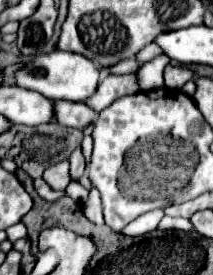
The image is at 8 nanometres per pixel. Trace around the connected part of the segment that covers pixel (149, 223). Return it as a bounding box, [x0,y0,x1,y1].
[123,210,163,236]

